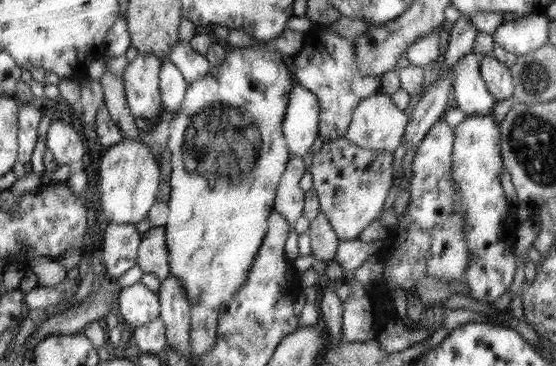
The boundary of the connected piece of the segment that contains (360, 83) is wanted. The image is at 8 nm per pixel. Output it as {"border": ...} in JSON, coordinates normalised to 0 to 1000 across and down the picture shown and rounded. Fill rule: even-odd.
{"border":[[[574,71],[565,77],[572,96],[567,123],[547,126],[538,150],[529,156],[527,194],[532,194],[532,219],[538,232],[554,240],[570,262],[576,279],[576,372],[583,388],[612,377],[626,358],[633,336],[633,314],[640,292],[656,268],[687,246],[685,216],[669,205],[651,205],[640,178],[640,107],[613,98],[613,90],[597,85],[597,74]]]}

